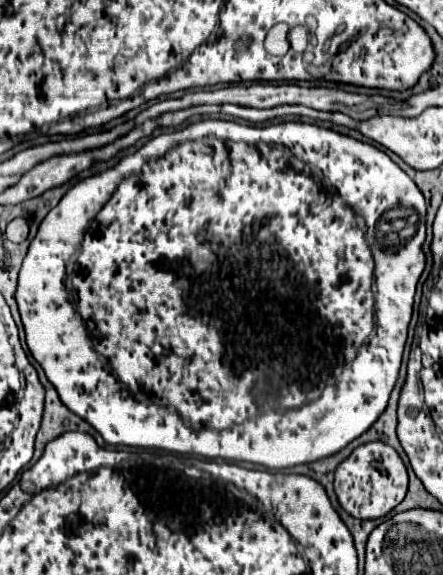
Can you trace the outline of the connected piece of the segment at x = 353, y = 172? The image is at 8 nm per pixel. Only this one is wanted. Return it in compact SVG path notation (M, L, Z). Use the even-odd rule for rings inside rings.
M220 119L196 121L196 123L192 123L192 125L184 127L184 129L178 129L174 133L162 133L158 137L152 137L136 153L124 155L114 167L110 167L110 169L106 169L102 173L96 173L92 177L86 177L86 179L78 181L74 187L70 187L66 191L66 195L62 197L62 201L58 203L58 207L54 207L54 211L50 211L46 215L46 219L40 223L38 233L36 233L34 241L30 243L28 255L26 255L26 259L24 259L22 267L20 267L20 273L18 273L16 301L18 301L20 315L22 315L24 331L26 331L26 345L30 349L32 357L40 363L40 367L44 369L48 381L56 387L62 403L66 407L70 407L70 411L74 411L78 417L88 421L102 435L102 439L108 445L128 445L128 447L159 449L171 453L190 453L190 455L200 455L200 457L206 457L206 459L218 459L220 457L220 459L228 459L228 461L246 461L246 463L262 465L262 467L268 467L268 469L286 469L286 467L312 463L312 461L318 461L318 459L324 459L324 457L330 457L330 455L338 453L350 441L354 441L364 431L368 431L370 425L384 413L384 409L388 405L388 399L390 399L390 393L392 393L392 389L394 389L394 385L398 381L398 375L400 375L400 363L402 363L404 345L406 345L406 339L408 339L408 325L410 325L410 319L412 319L412 305L414 305L416 283L418 283L418 279L420 279L420 275L422 275L422 271L426 267L426 253L422 251L422 245L424 245L424 239L426 239L426 203L424 203L424 195L418 191L416 183L384 151L376 149L370 143L364 143L364 141L358 141L354 137L342 135L338 131L332 131L332 129L326 129L326 127L318 127L318 125L312 125L312 123L286 121L286 123L278 123L278 125L266 125L266 127L252 127L252 125L232 123L230 125L230 133L226 137L224 137L224 133L228 133L228 129L224 131L224 121L220 121ZM210 135L218 135L218 137L224 137L224 139L210 137ZM358 215L360 217L376 215L376 219L374 217L366 219L368 241L366 241L366 231L358 225ZM332 375L338 375L336 381L334 383L326 383ZM316 383L326 383L326 387L322 391L310 391L310 387L314 387ZM302 399L306 399L306 403L302 407L294 409L294 403L302 403ZM268 411L280 411L280 413L264 415Z

